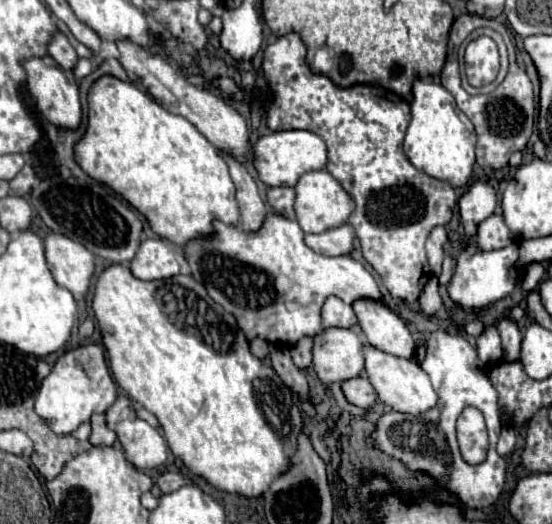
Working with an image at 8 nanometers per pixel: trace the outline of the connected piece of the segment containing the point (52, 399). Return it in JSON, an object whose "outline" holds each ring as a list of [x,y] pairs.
{"outline":[[[83,344],[77,350],[65,352],[53,366],[51,374],[43,380],[41,390],[35,400],[35,412],[47,422],[47,426],[59,434],[67,436],[77,430],[79,424],[89,422],[93,414],[105,412],[117,398],[115,382],[107,370],[103,346]]]}

